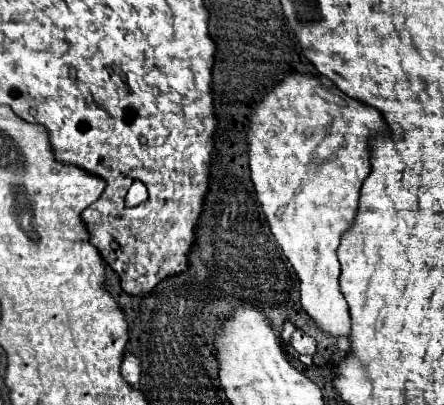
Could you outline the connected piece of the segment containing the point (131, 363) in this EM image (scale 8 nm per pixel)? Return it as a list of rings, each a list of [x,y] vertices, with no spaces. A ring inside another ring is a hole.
[[[126,355],[124,361],[122,361],[122,377],[124,377],[130,385],[138,385],[138,381],[140,381],[140,371],[142,371],[140,361],[138,361],[134,355]]]

